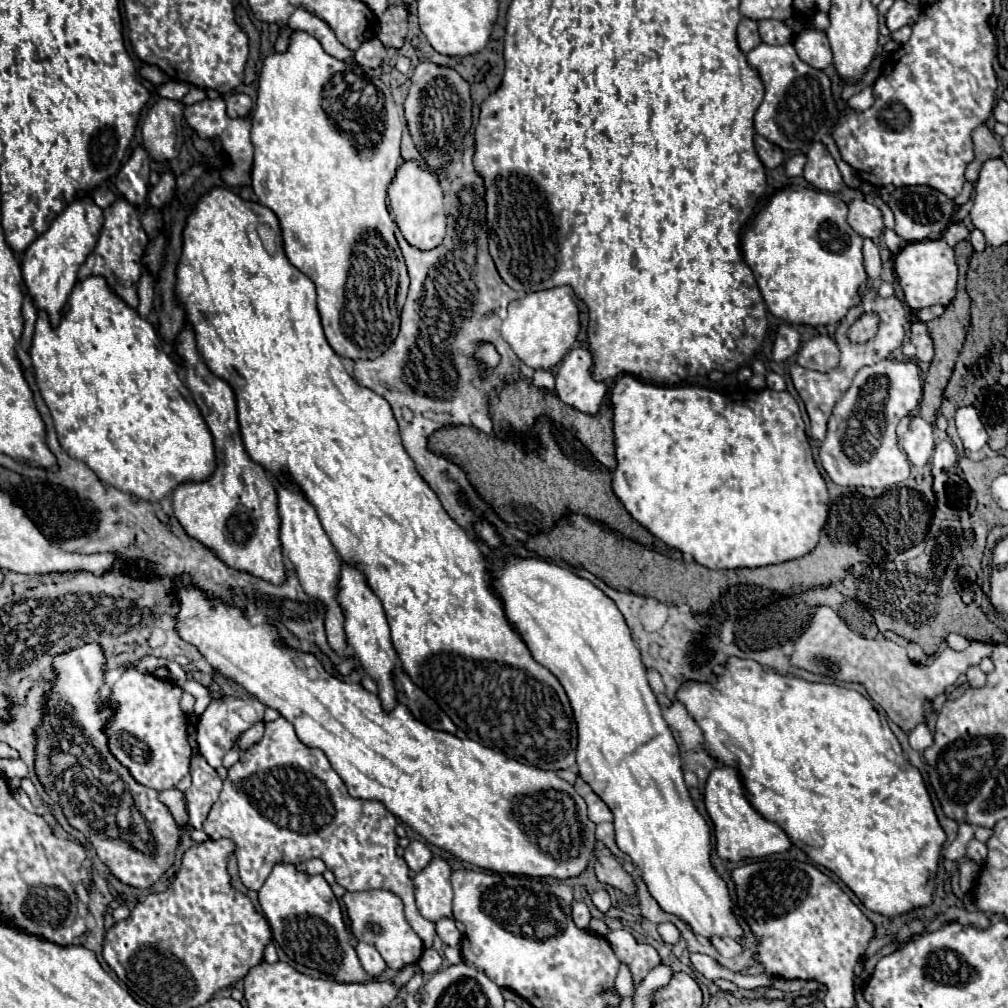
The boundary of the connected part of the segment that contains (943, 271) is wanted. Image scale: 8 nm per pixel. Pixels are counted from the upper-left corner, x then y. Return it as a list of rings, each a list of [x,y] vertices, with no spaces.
[[[943,238],[907,244],[895,256],[895,272],[897,272],[899,284],[905,292],[905,302],[913,310],[921,310],[921,308],[927,308],[933,304],[947,306],[947,302],[951,302],[951,298],[955,298],[957,264],[955,264],[953,250],[947,246],[947,242]]]

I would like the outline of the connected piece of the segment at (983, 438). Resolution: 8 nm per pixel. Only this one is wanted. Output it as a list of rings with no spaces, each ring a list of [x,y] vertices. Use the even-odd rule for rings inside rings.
[[[973,406],[959,408],[955,414],[955,424],[957,424],[957,432],[959,432],[959,438],[965,446],[965,450],[979,450],[987,444],[989,436]]]

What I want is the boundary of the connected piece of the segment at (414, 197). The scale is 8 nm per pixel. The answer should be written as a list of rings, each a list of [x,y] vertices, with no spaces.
[[[405,160],[389,184],[389,200],[393,218],[405,236],[405,240],[421,250],[431,250],[443,242],[445,234],[445,208],[443,208],[443,188],[437,176],[423,168],[417,160]]]

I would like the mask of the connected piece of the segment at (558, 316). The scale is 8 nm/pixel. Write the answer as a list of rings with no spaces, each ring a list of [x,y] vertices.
[[[557,286],[551,290],[531,292],[509,304],[509,314],[501,326],[501,336],[519,356],[519,360],[531,366],[533,370],[539,370],[539,368],[553,370],[577,340],[579,308],[573,296],[575,294],[571,286]]]

